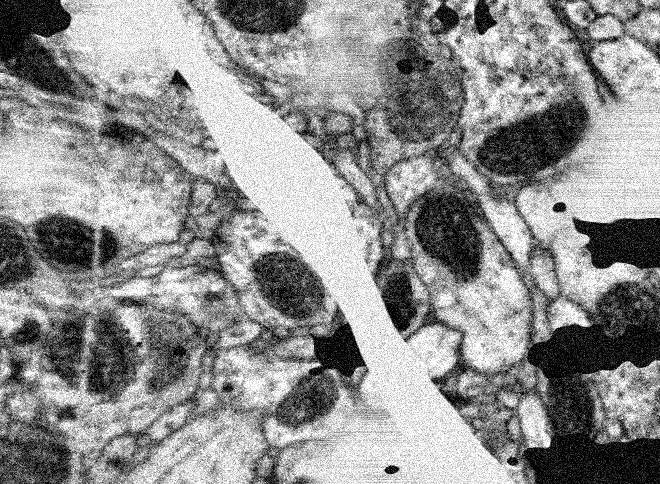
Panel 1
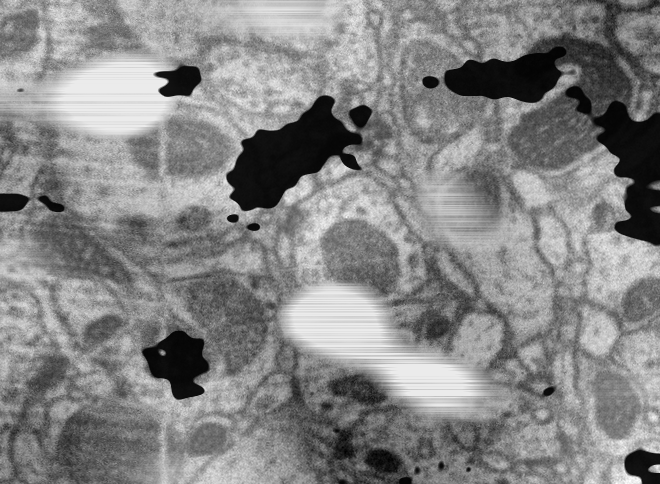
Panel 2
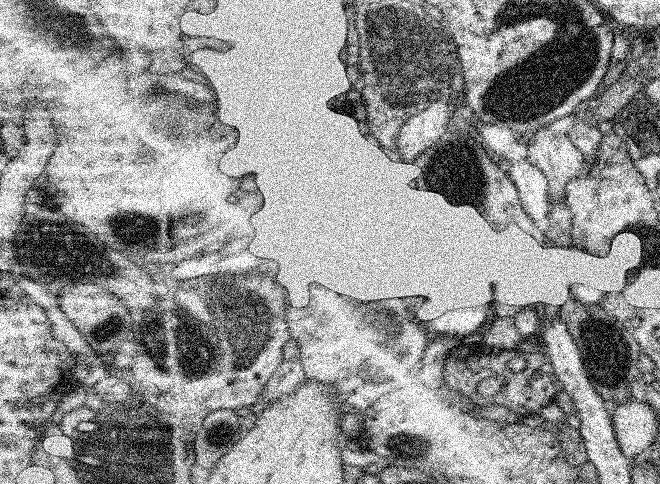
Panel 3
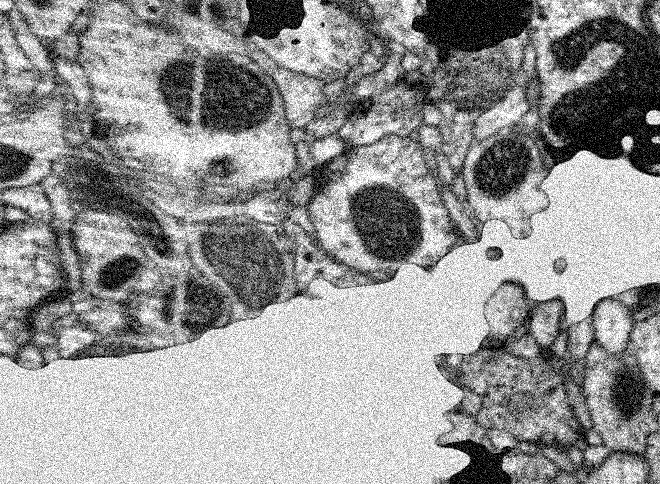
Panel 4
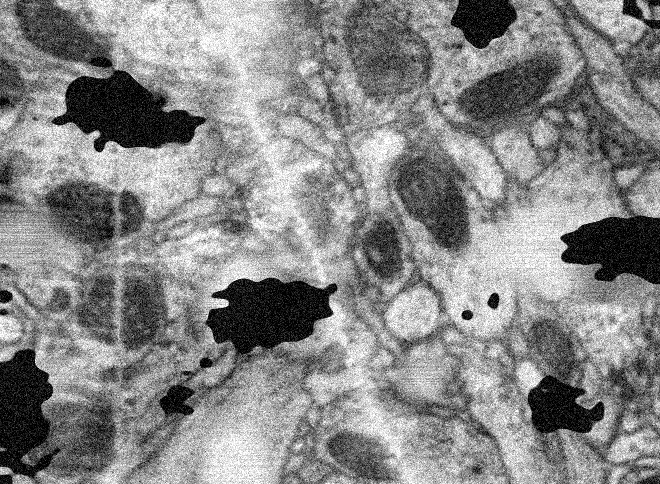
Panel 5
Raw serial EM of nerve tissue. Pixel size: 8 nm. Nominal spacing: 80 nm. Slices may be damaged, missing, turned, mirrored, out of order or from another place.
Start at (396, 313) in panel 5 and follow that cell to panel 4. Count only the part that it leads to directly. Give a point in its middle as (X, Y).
(499, 307)

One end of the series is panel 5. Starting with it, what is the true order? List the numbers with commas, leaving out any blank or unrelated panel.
5, 1, 3, 2, 4

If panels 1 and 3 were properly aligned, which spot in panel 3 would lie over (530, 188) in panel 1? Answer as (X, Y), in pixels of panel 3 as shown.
(540, 127)

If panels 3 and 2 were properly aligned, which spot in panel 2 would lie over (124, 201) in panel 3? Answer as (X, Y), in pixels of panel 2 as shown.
(127, 198)

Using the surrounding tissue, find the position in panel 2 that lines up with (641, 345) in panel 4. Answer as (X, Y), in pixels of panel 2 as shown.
(628, 359)

